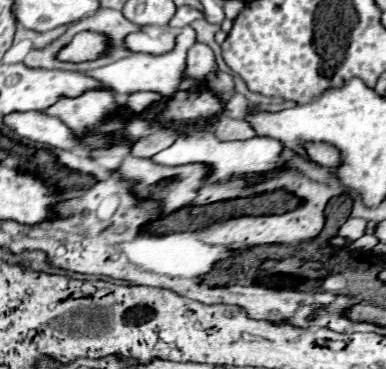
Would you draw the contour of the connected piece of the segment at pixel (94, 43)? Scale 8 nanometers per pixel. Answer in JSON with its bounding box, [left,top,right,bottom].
[60,33,106,61]

